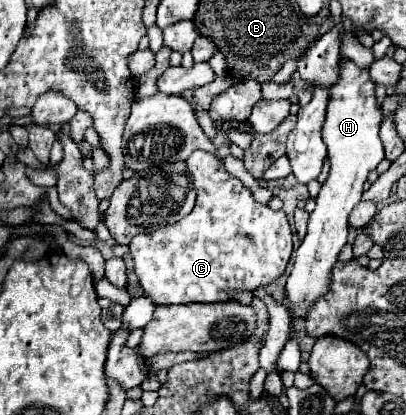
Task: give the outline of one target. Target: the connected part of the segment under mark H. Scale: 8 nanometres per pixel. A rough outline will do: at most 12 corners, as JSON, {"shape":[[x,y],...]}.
{"shape":[[340,58],[322,126],[330,176],[288,276],[294,326],[324,296],[348,216],[384,158],[368,68]]}

